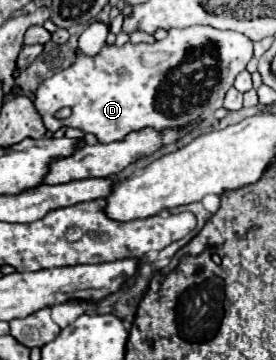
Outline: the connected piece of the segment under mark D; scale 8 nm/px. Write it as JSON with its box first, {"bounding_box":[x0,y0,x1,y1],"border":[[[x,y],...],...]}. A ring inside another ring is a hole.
{"bounding_box":[34,25,252,143],"border":[[[194,25],[194,27],[184,27],[184,29],[170,29],[170,31],[168,31],[168,37],[162,39],[162,41],[156,41],[154,45],[146,45],[146,43],[136,43],[136,45],[134,45],[134,43],[130,43],[130,41],[124,43],[122,47],[118,47],[118,45],[104,45],[104,47],[98,51],[98,55],[94,55],[94,57],[84,55],[80,49],[76,49],[76,61],[74,61],[70,67],[62,69],[60,73],[54,73],[52,77],[48,77],[48,79],[44,79],[42,83],[38,83],[34,107],[36,107],[36,111],[40,113],[40,117],[42,117],[44,125],[46,125],[46,129],[52,131],[52,133],[58,131],[58,129],[64,125],[64,127],[80,129],[80,131],[84,131],[84,133],[94,133],[94,135],[100,139],[100,143],[110,143],[110,141],[118,141],[118,137],[126,137],[126,133],[130,133],[130,131],[134,131],[134,129],[146,127],[146,125],[154,125],[154,129],[166,129],[166,127],[170,127],[170,125],[186,125],[186,121],[190,121],[190,117],[202,117],[202,119],[212,117],[212,113],[222,107],[226,89],[230,89],[230,87],[234,85],[236,75],[238,75],[242,69],[246,69],[246,63],[250,61],[250,57],[252,57],[252,41],[250,41],[246,35],[236,33],[236,31],[220,31],[220,29],[214,29],[214,27],[210,27],[210,25]],[[62,107],[68,107],[68,109],[70,109],[70,115],[68,115],[66,119],[58,119],[58,117],[56,117],[56,113],[58,113]]]}

